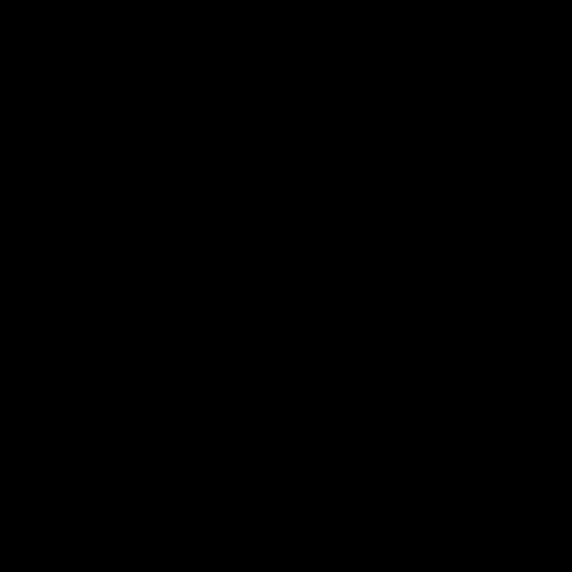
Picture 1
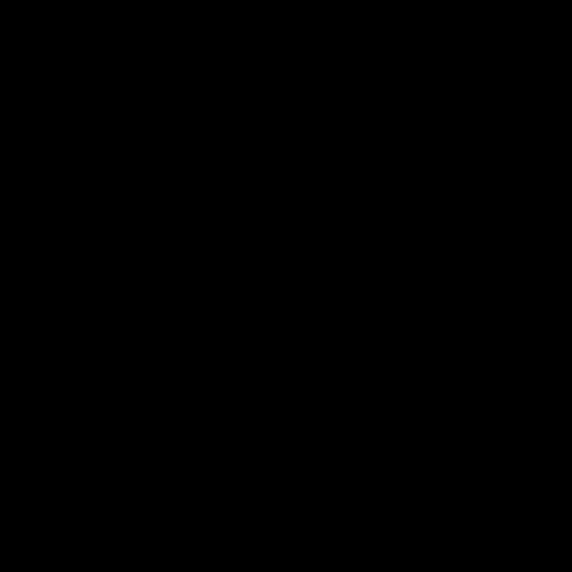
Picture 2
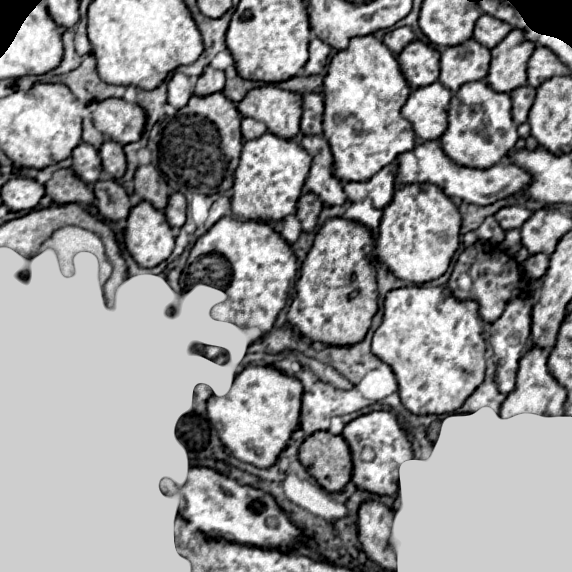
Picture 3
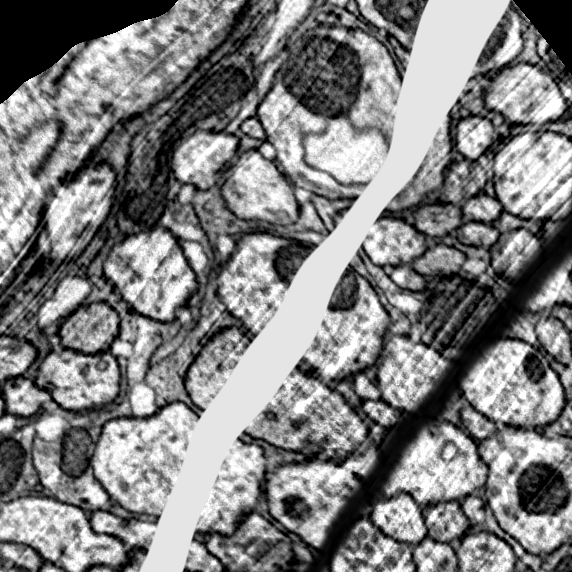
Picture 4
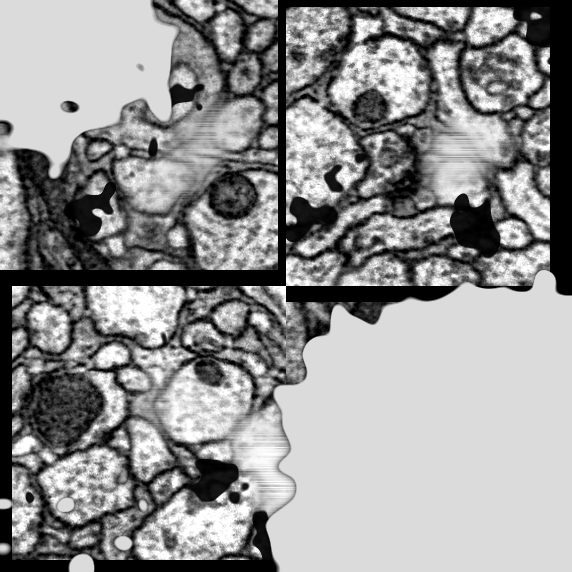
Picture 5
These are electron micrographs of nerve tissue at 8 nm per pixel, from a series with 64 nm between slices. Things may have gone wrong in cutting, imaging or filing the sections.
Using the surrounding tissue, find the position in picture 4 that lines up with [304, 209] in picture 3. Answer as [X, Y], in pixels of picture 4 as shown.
[385, 409]

